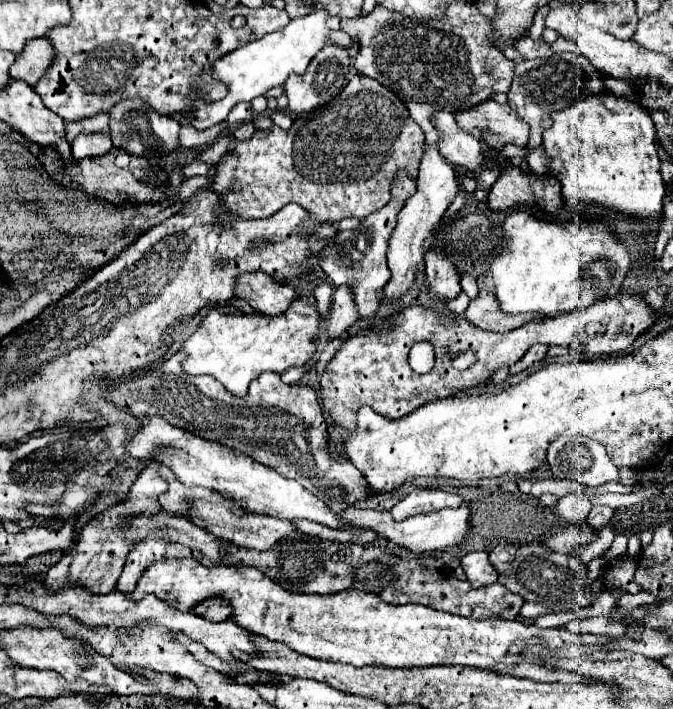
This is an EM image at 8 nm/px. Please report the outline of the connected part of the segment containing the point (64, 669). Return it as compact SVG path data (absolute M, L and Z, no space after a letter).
M19 627L19 631L13 631L11 635L3 635L3 647L11 659L29 669L47 669L55 671L65 679L85 679L93 685L109 685L113 683L129 683L129 673L119 671L107 657L95 653L85 643L75 643L75 639L67 639L59 635L55 629L43 629L43 631L31 631L31 627Z

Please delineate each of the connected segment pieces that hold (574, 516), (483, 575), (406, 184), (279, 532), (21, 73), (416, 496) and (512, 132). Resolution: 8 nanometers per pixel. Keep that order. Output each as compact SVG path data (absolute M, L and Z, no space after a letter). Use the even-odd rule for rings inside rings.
M567 493L557 503L557 513L563 525L577 525L587 519L591 503L583 493Z
M487 551L467 553L461 559L461 567L473 587L481 587L481 585L489 585L489 583L497 581L497 571L491 567L491 563L487 559Z
M399 171L395 175L395 181L391 185L391 201L367 215L359 229L355 231L339 231L339 243L335 243L335 247L331 249L331 255L327 255L327 259L323 259L321 269L327 273L327 277L331 279L331 283L335 287L341 287L341 285L347 285L351 287L351 293L353 293L353 301L355 301L355 307L357 307L357 319L369 319L375 315L375 311L379 309L381 305L381 289L385 287L387 279L389 279L389 271L387 271L387 259L385 259L385 253L387 253L387 243L393 235L393 229L397 225L397 215L399 211L403 209L403 203L415 193L415 179L407 173L407 171Z
M171 469L163 471L163 477L169 483L167 495L163 495L163 499L159 499L163 503L165 511L183 511L183 515L191 517L197 525L205 527L207 531L211 531L215 537L231 541L237 547L247 547L247 549L259 549L259 551L267 551L271 549L275 543L279 543L281 539L293 535L297 529L291 521L281 521L277 517L271 515L263 515L263 513L251 513L245 511L243 505L227 499L225 495L221 495L215 489L207 489L207 487L187 487L185 483L181 483L175 473ZM189 499L193 501L193 505L189 509L181 507L181 501Z
M47 37L33 39L31 43L27 43L23 53L17 55L15 67L11 67L11 77L21 79L33 87L53 65L55 57L57 53Z
M415 487L405 499L401 499L397 505L393 505L393 509L389 513L395 521L403 521L411 515L439 511L439 509L445 509L445 507L459 507L461 503L463 503L463 499L459 495L445 493L445 491L439 491L439 489Z
M497 101L481 103L471 111L455 113L459 125L473 131L473 135L483 135L491 149L501 151L505 145L527 147L529 127L519 119L511 105L499 105Z

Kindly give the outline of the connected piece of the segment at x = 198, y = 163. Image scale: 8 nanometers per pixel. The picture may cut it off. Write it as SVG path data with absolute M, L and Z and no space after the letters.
M195 159L191 165L185 167L185 177L193 177L193 175L207 175L211 169L211 163L203 163L201 159Z

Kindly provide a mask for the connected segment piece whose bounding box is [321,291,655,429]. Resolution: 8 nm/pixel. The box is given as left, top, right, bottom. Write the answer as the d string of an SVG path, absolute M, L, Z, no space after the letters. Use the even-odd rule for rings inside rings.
M637 291L617 293L587 309L565 313L555 319L527 323L509 333L483 331L467 323L465 319L441 319L437 313L413 305L393 315L391 327L387 331L363 331L349 337L341 345L321 377L321 403L331 419L345 429L355 427L355 411L361 405L369 405L383 417L399 419L415 411L415 407L421 407L423 403L451 397L465 387L483 383L493 375L497 367L513 365L515 361L519 361L535 343L561 345L581 353L615 353L631 347L635 337L647 331L653 323L653 309L645 305L643 295ZM417 341L433 341L435 347L435 367L425 375L415 373L407 363L409 349ZM463 349L475 351L479 361L469 369L459 371L453 367L453 357Z

